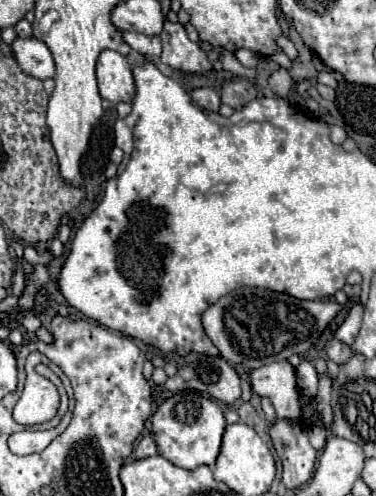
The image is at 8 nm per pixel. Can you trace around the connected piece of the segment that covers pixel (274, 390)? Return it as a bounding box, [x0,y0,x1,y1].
[251,360,301,420]

